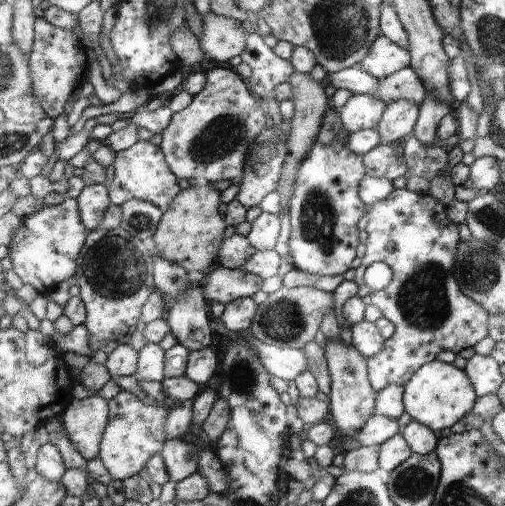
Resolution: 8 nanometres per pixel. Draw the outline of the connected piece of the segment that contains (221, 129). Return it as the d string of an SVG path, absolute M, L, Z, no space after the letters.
M216 67L205 73L206 84L202 92L193 96L190 105L172 115L170 124L166 127L160 140L160 150L167 160L168 168L180 177L180 180L195 179L200 183L217 184L221 186L239 184L242 182L244 172L244 156L248 145L264 128L266 118L264 112L258 108L256 98L252 98L251 88L238 78L238 74L230 68Z

